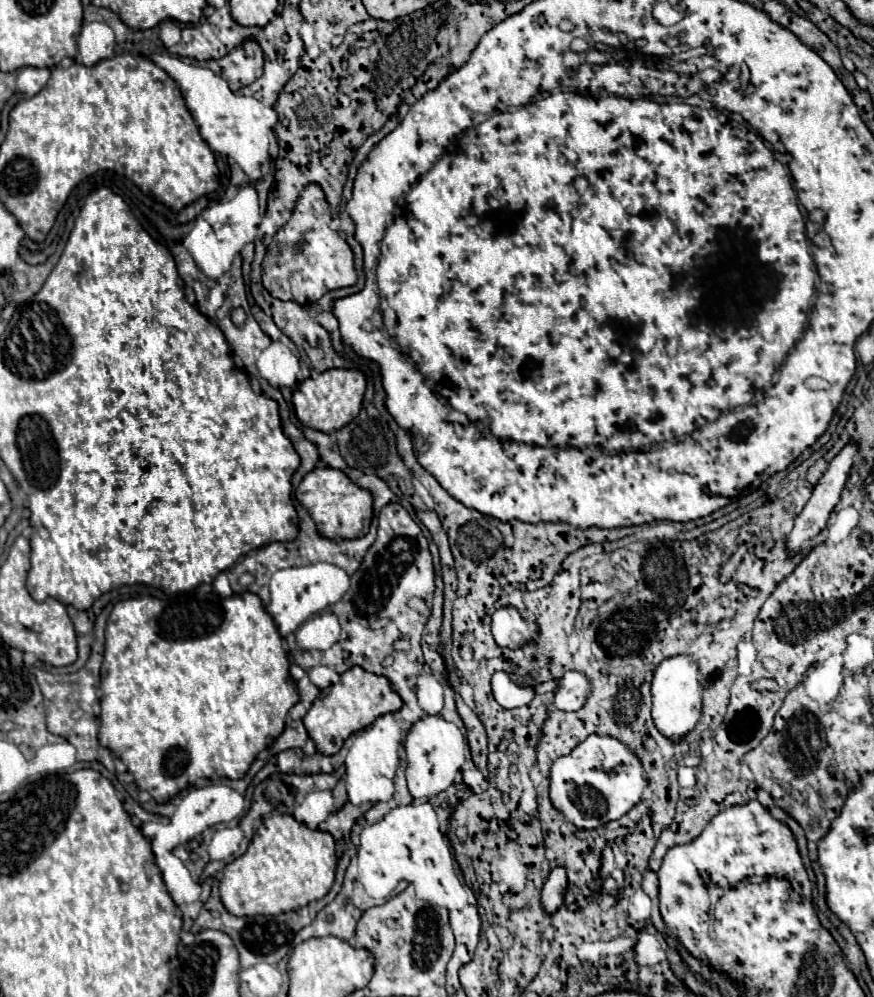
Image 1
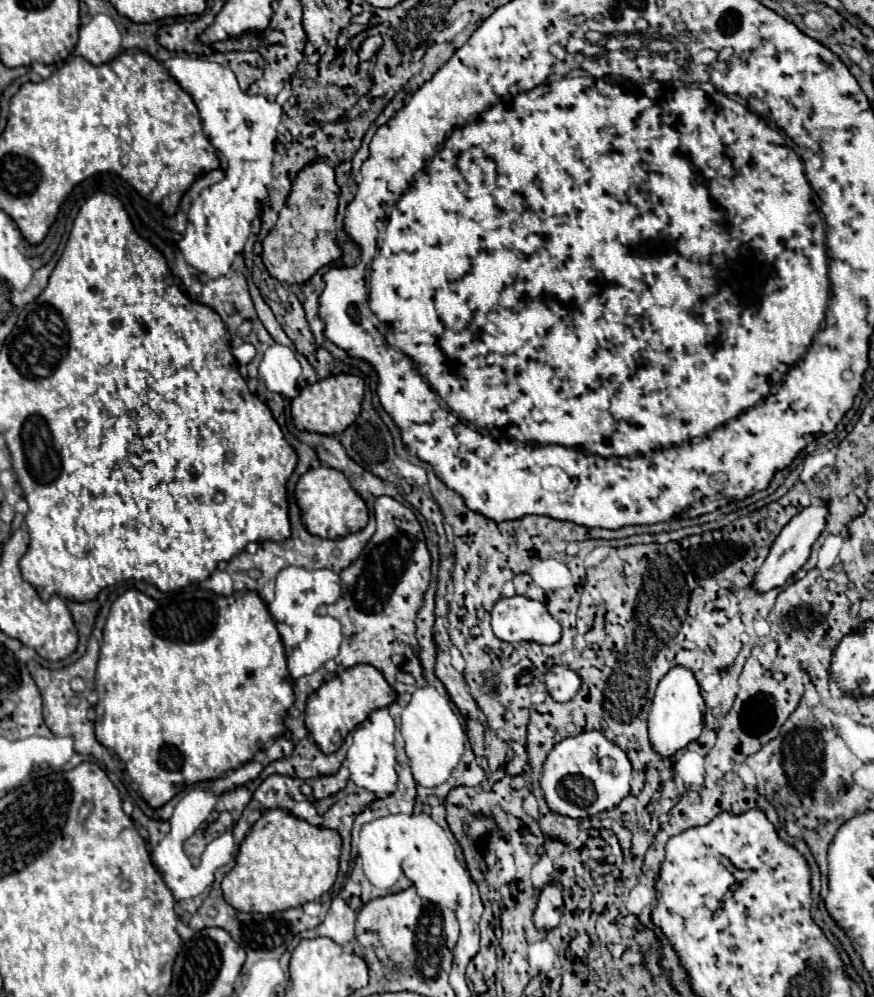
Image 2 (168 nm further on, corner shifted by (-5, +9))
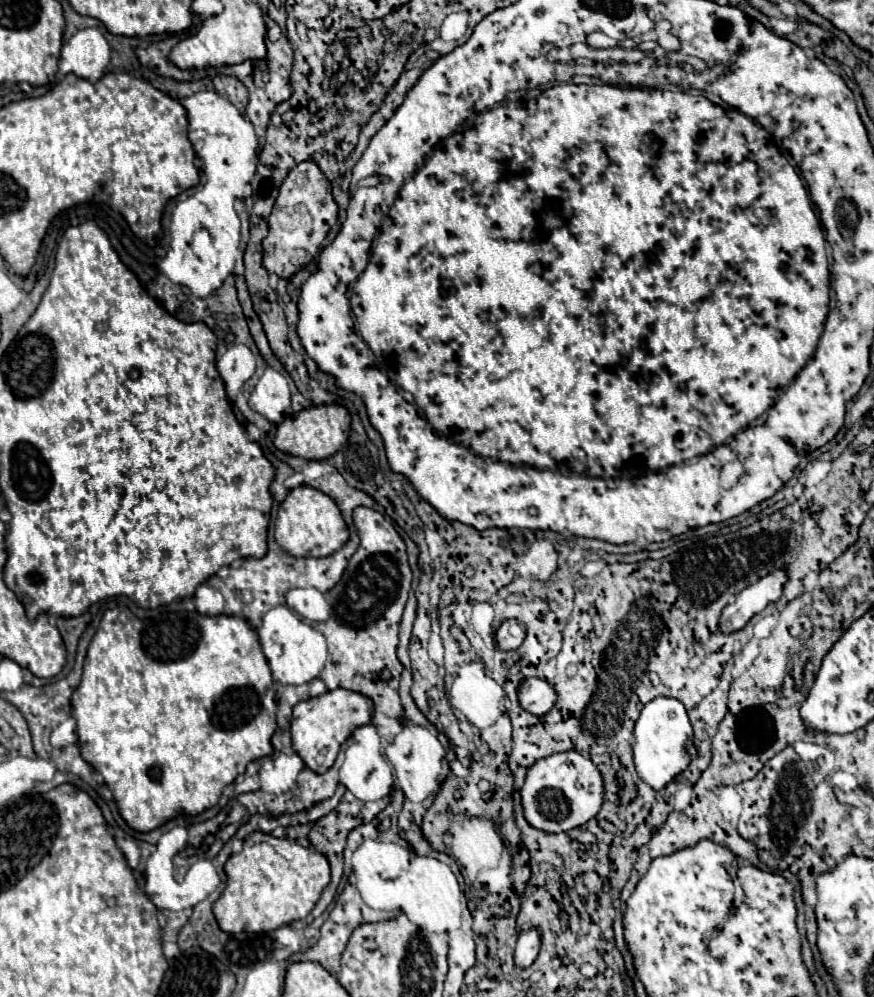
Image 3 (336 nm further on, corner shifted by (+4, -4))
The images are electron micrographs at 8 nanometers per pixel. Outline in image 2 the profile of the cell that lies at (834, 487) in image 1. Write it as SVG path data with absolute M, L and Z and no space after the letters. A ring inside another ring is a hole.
M822 502L820 506L808 506L808 508L804 508L802 512L798 512L798 514L784 526L784 530L778 534L776 542L772 544L766 562L762 564L760 572L756 574L756 580L754 580L756 590L760 590L760 592L772 590L772 588L776 588L776 586L782 586L788 578L792 578L792 576L796 574L796 570L808 560L812 544L814 544L816 538L822 534L824 526L826 526L826 516L828 516L828 504Z

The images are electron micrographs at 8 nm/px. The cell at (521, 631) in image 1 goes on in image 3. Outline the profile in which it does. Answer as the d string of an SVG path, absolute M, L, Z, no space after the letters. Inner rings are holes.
M509 619L509 621L503 621L503 625L497 631L497 645L501 649L505 649L505 651L517 649L523 643L525 636L525 625L517 621L517 619Z

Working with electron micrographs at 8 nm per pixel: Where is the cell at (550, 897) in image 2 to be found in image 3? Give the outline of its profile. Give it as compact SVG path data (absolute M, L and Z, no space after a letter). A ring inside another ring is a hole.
M529 929L529 931L523 931L517 939L517 947L515 947L515 967L519 969L527 969L531 967L531 963L537 959L537 953L539 953L539 947L541 947L541 933L539 929Z

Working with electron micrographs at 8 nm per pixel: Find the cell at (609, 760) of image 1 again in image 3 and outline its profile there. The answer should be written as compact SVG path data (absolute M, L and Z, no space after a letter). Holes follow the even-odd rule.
M577 751L555 753L529 767L521 789L523 815L527 823L545 833L565 833L585 825L603 805L603 777L595 765Z

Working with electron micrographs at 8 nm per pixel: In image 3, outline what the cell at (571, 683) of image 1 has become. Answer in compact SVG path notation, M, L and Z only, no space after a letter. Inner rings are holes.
M523 679L519 683L519 689L517 689L517 697L519 697L519 703L525 711L533 713L533 715L545 715L553 709L555 701L557 701L557 695L555 691L549 687L547 681L543 679Z

